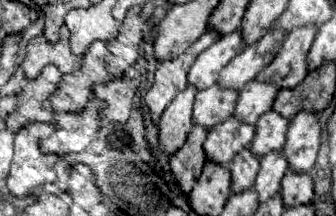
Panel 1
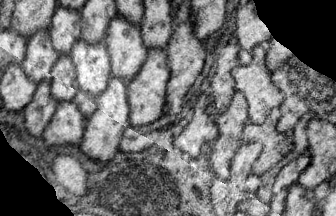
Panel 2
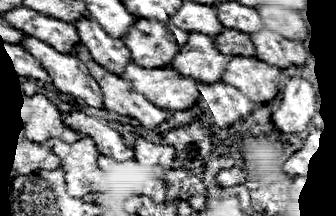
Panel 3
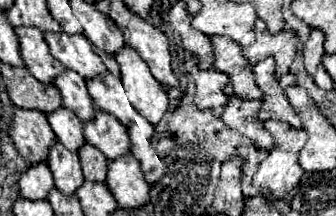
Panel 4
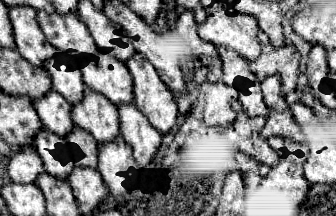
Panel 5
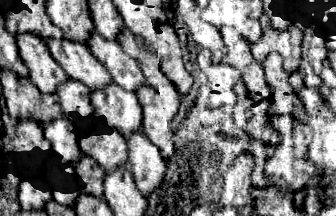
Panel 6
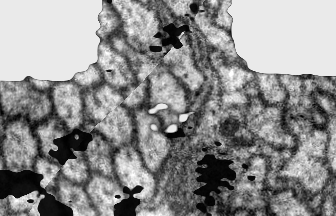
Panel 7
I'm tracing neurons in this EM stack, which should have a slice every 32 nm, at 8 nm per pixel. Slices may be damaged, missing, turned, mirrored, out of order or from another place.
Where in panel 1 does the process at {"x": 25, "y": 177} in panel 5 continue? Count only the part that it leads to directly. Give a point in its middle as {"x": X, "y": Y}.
{"x": 296, "y": 188}

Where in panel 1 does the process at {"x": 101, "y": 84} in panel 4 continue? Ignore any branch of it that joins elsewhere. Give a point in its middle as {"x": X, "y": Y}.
{"x": 210, "y": 107}

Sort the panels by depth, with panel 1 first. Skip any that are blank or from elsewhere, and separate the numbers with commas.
1, 3, 7, 6, 2, 4, 5

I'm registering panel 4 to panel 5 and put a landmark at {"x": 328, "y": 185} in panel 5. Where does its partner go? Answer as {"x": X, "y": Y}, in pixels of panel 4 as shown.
{"x": 320, "y": 172}

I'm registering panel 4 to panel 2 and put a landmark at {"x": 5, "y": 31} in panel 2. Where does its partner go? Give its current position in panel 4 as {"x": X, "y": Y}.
{"x": 27, "y": 176}

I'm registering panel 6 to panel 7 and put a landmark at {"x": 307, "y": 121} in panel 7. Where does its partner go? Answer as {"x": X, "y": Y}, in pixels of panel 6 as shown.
{"x": 293, "y": 115}

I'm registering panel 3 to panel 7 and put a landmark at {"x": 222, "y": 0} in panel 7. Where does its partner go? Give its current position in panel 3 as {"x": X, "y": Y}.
{"x": 69, "y": 144}

